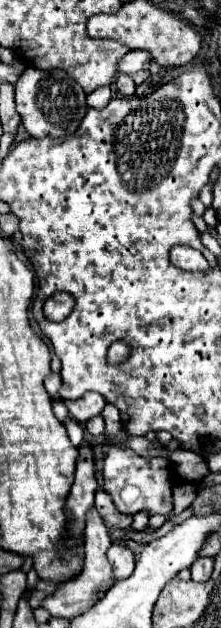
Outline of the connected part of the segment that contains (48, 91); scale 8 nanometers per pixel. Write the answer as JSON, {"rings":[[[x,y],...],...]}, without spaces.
{"rings":[[[28,67],[16,81],[16,111],[20,113],[22,125],[30,137],[66,137],[76,133],[86,109],[88,103],[84,89],[62,69],[42,71]]]}

